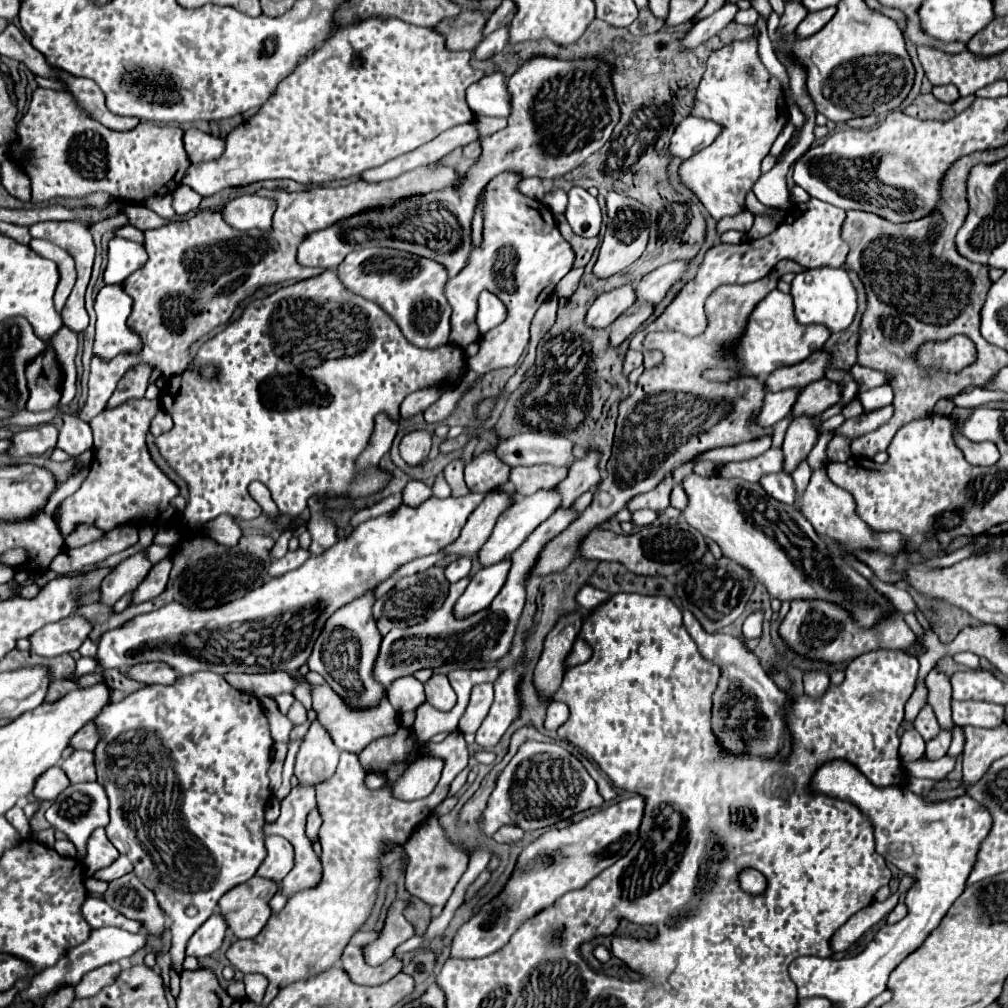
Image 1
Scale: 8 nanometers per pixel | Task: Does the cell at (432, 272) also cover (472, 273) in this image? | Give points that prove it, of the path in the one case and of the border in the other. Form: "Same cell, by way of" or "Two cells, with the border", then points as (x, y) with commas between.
Two cells, with the border (449, 278), (445, 286), (445, 296), (452, 308), (449, 344)

